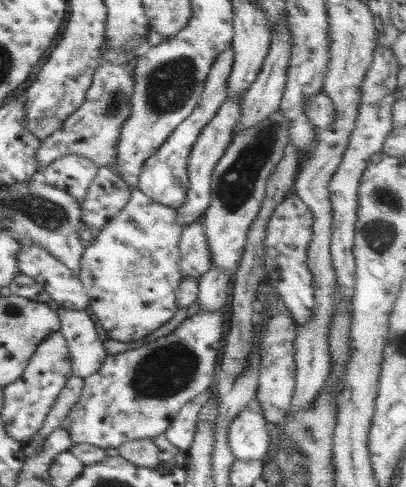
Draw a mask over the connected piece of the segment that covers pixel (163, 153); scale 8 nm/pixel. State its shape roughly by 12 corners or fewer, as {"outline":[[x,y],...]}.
{"outline":[[235,52],[215,58],[200,102],[143,162],[137,188],[179,209],[199,133],[227,97]]}

